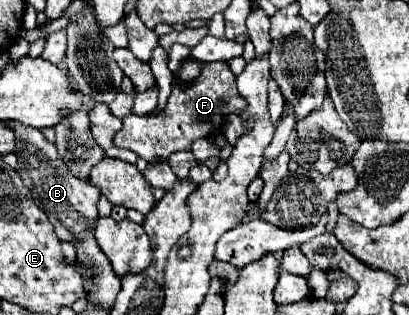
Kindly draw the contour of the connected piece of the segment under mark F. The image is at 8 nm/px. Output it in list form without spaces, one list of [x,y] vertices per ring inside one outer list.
[[[183,59],[179,71],[175,73],[173,91],[167,101],[167,107],[159,113],[131,113],[123,117],[123,127],[113,137],[115,147],[135,151],[147,163],[155,163],[159,159],[167,161],[169,155],[175,151],[189,151],[195,139],[209,137],[215,131],[219,131],[231,113],[243,113],[247,109],[247,101],[239,97],[235,89],[235,75],[229,69],[229,63],[203,63],[201,73],[195,79],[181,81],[179,73],[185,67],[185,63],[189,63],[189,59]]]

